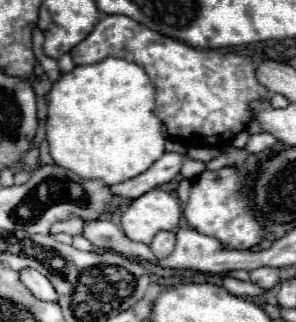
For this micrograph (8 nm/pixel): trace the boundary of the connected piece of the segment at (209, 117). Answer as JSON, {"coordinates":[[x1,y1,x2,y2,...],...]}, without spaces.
{"coordinates":[[104,16,90,36,82,40,78,46,70,50,70,56,74,64,96,64,102,62,104,58,128,58,130,62,136,62,142,66,152,80,156,88,156,116,166,124,168,134,176,140,184,140,190,144,202,144,202,146,226,146,232,142,232,138,246,130,250,122,248,114,248,102,254,100,254,96,268,96,268,90,258,84,254,76,254,66,260,58,266,54,256,54,250,58,238,56,234,52,220,52,220,50,200,50,192,48,184,42,178,42,174,38,162,36,158,32,148,30,146,26,130,20,128,16]]}

